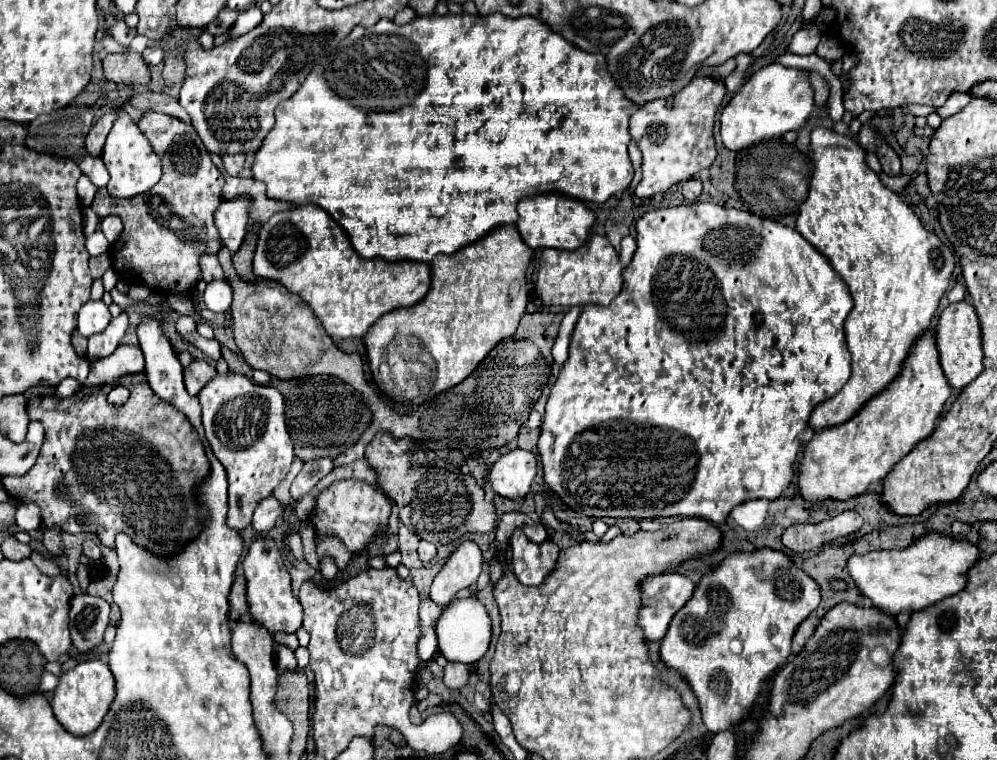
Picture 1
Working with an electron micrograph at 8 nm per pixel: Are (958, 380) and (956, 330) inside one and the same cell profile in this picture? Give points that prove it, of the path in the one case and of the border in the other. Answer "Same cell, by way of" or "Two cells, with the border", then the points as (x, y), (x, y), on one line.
Same cell, by way of (959, 374), (951, 367)

